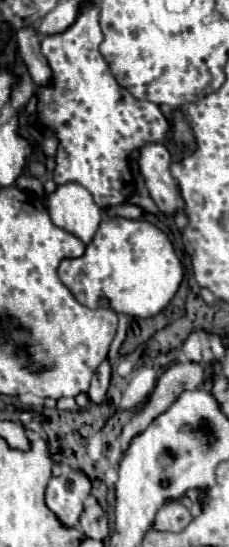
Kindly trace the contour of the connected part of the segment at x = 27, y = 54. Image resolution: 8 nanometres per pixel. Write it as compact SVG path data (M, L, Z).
M22 27L16 33L18 47L20 47L20 57L26 63L32 79L36 85L48 85L50 83L50 67L40 51L40 35L36 27Z

